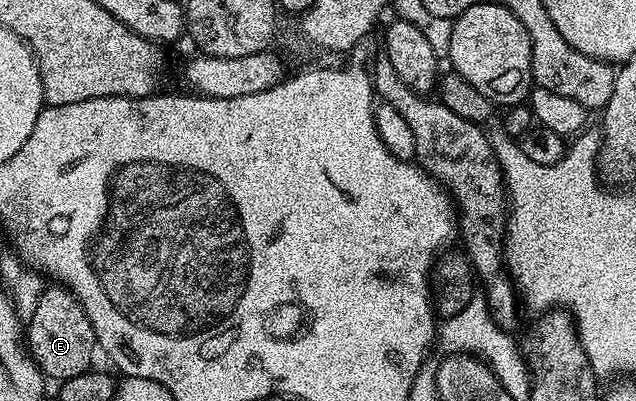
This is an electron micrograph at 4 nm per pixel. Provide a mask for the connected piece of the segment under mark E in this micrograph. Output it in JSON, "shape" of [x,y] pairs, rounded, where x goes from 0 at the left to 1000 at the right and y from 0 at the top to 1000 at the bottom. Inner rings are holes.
{"shape":[[[77,708],[69,723],[66,746],[60,746],[60,766],[53,766],[53,786],[47,786],[41,796],[41,868],[50,883],[50,893],[55,895],[57,910],[71,943],[82,948],[83,940],[83,953],[88,955],[116,945],[116,935],[129,935],[146,918],[145,888],[154,880],[148,815],[129,766],[129,756],[99,711]]]}

